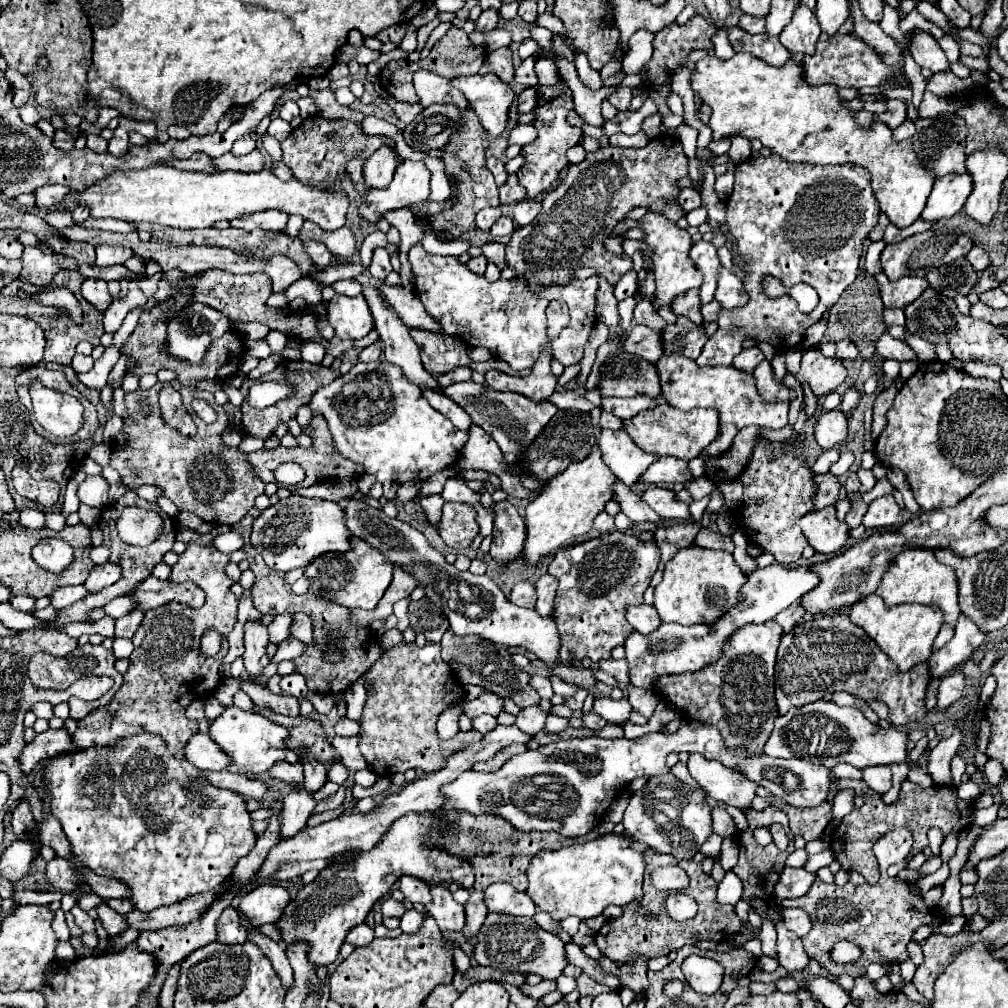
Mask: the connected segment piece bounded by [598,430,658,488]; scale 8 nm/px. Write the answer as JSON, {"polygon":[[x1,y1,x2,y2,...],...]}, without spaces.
{"polygon":[[600,430,598,444,608,468,616,474,620,482,624,482,630,488,640,480,648,466,658,460,656,454,640,450,626,432]]}

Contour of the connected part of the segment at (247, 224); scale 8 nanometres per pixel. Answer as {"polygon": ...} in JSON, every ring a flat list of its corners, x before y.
{"polygon":[[268,210,268,212,256,212,252,216,242,216,240,220,232,220,232,226,244,228,244,230,270,230,270,232,284,232,288,222,288,214,278,212,278,210]]}

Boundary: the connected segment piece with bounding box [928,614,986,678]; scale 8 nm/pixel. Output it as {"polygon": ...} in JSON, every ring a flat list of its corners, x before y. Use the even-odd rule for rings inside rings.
{"polygon":[[960,614,956,622,956,634,950,642,946,642,940,650,936,650,928,664,930,664,930,674,932,678,940,678,952,670,956,670,964,660,970,658,970,654,980,648,984,642,986,634,980,632,980,628,968,620,968,616]]}

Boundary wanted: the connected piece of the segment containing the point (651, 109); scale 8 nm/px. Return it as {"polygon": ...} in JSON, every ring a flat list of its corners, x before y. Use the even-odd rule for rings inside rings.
{"polygon":[[648,97,641,108,636,111,619,112,612,120,608,120,602,128,586,124,574,110,568,114,567,120,571,125,581,128,585,135,598,140,603,135,610,137,618,132,634,135,642,129,642,124,646,116,656,114,657,112,658,107]]}

